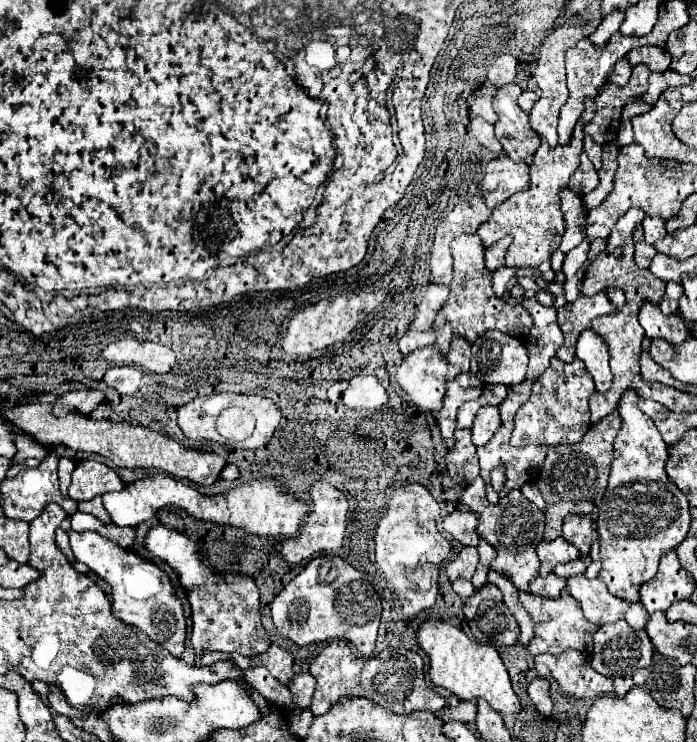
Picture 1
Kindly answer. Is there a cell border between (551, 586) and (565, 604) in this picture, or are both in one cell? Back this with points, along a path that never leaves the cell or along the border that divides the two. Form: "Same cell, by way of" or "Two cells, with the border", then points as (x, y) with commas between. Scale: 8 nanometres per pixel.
Two cells, with the border (530, 593), (536, 594), (537, 596), (542, 596), (543, 598), (557, 599), (561, 595), (561, 592), (564, 589), (566, 589)

